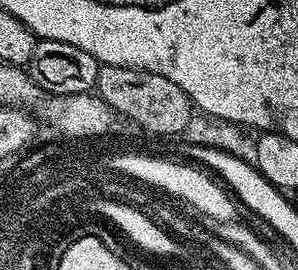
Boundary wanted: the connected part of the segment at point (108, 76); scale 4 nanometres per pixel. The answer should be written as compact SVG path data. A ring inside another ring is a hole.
M101 64L94 92L97 96L106 96L107 101L115 105L117 113L126 112L148 128L164 131L169 138L175 135L177 129L184 133L189 131L194 113L193 102L182 90L182 86L170 82L170 78L162 78L162 74L141 68Z

